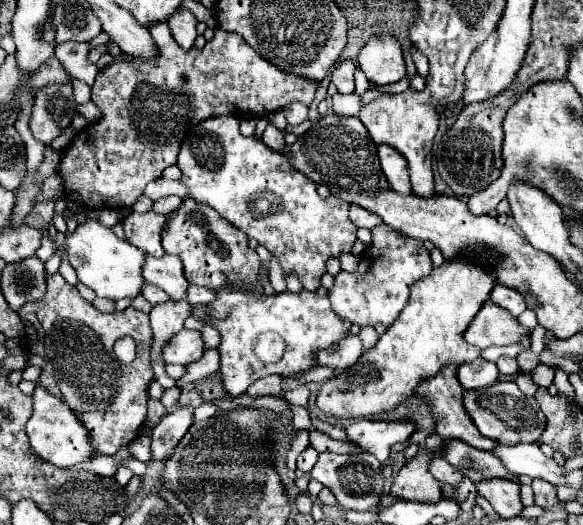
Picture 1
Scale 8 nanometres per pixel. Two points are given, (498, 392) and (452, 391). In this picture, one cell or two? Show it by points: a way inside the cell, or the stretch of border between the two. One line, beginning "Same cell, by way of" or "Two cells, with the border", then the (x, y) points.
Two cells, with the border (464, 390), (463, 405), (475, 427), (477, 427), (481, 435), (496, 441)

